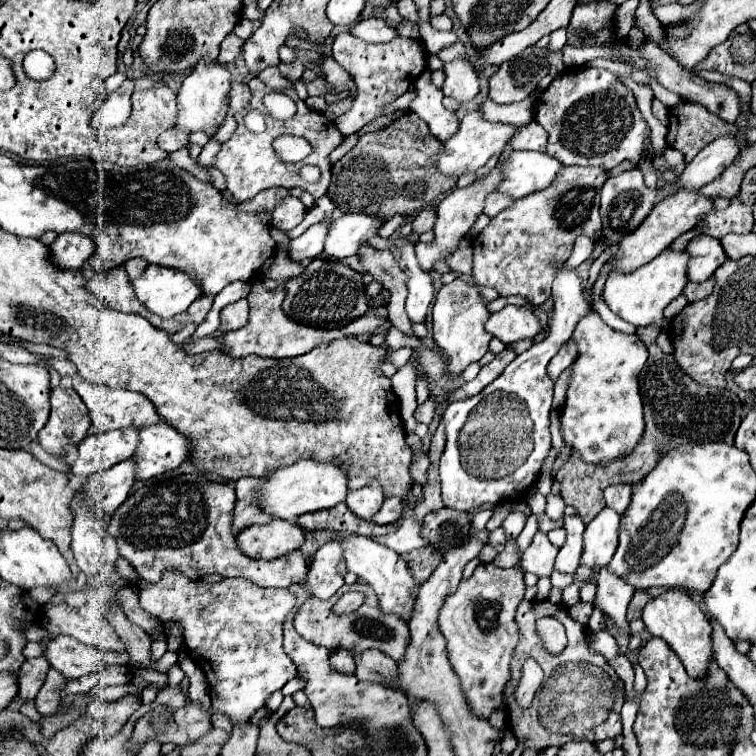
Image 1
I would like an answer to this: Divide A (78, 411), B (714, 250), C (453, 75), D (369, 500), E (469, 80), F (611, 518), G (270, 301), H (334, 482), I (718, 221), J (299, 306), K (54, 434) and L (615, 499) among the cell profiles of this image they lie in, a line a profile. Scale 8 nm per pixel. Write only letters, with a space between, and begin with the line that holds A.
A K
B
C E
D
F
G
H
I
J
L

